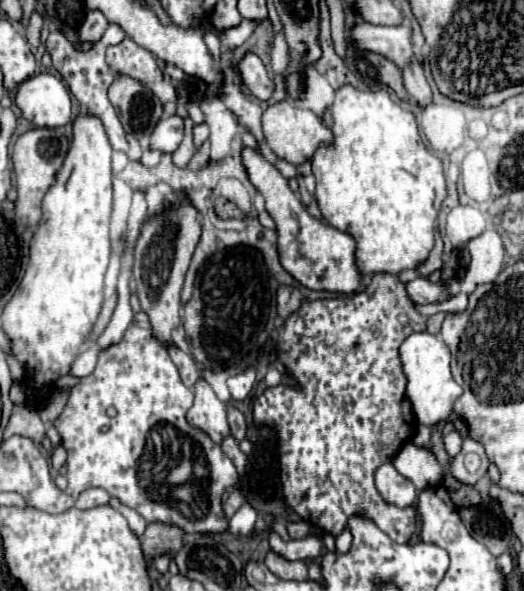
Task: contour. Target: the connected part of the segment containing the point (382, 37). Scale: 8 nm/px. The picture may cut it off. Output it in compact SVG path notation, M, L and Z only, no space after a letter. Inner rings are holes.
M362 22L362 26L354 26L350 30L350 36L358 42L358 46L362 46L362 50L386 54L386 58L394 58L400 68L414 62L410 26L374 26Z

